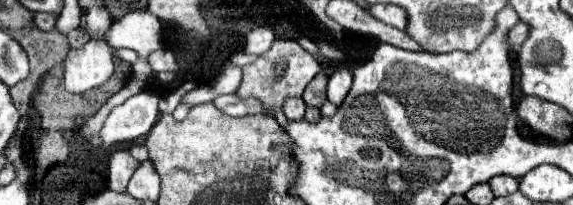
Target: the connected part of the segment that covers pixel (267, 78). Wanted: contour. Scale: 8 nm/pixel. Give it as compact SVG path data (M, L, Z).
M276 39L272 43L270 51L260 55L250 65L242 67L242 71L244 71L244 79L242 79L242 85L238 89L240 97L260 99L266 107L266 113L274 113L274 111L282 109L288 119L302 119L304 109L306 109L304 99L302 97L288 97L288 95L302 95L306 85L322 71L322 65L316 61L316 57L312 57L308 51L304 51L296 41Z

